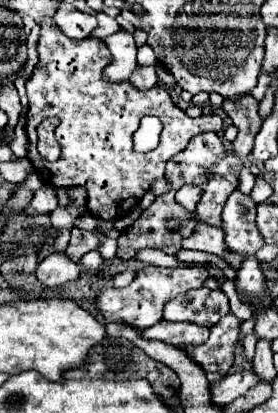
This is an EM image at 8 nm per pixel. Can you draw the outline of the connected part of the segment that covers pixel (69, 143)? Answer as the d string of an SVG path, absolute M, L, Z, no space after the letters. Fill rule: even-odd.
M43 19L39 21L39 25L39 65L33 69L33 75L25 83L29 97L27 119L43 121L45 117L51 117L51 113L69 115L65 115L65 121L61 121L57 127L57 137L61 143L59 159L55 163L43 161L39 153L35 153L33 143L29 145L27 157L49 185L83 185L89 193L91 215L107 221L123 217L133 205L139 203L153 181L163 179L165 161L181 153L195 135L205 131L219 133L223 129L223 119L219 115L201 115L197 119L187 117L171 101L171 95L163 85L155 85L151 91L139 91L129 81L119 85L105 81L101 77L101 71L111 61L111 53L101 39L69 39L65 37L65 33L61 33L53 19ZM145 113L159 117L163 131L159 147L151 153L141 155L133 151L131 137Z

